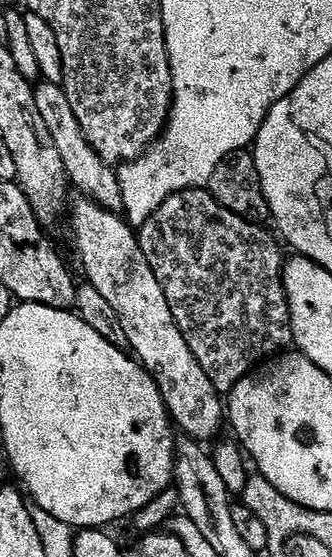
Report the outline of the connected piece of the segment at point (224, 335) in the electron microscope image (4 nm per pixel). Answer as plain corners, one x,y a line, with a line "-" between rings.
200,188
172,195
137,230
140,247
154,266
176,327
223,395
267,359
289,350
294,339
283,285
284,261
278,258
283,246
262,228
228,211

